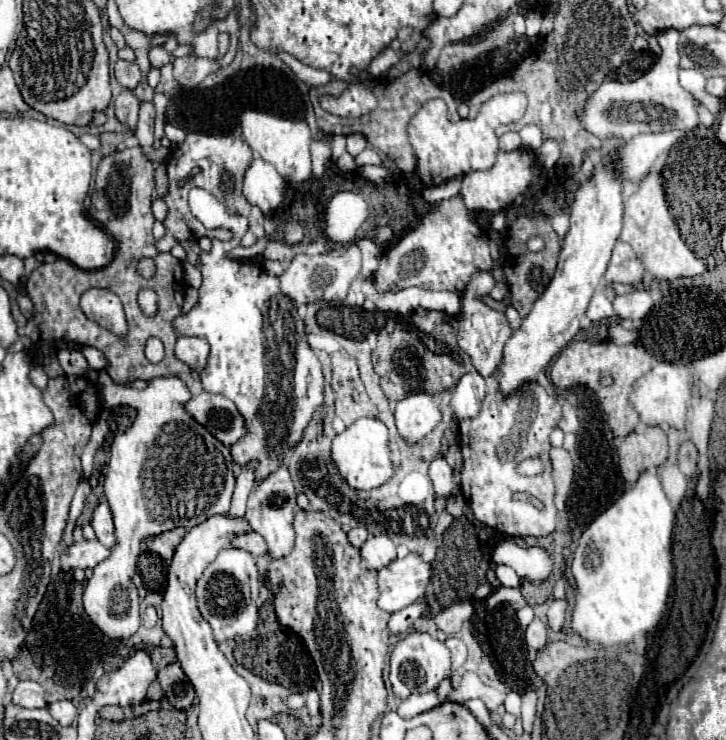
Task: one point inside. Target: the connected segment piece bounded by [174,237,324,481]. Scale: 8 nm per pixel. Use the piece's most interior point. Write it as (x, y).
(259, 357)

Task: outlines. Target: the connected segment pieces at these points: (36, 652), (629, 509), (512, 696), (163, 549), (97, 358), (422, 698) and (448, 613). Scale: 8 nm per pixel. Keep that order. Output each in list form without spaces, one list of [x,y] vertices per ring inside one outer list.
[[[56,571],[38,607],[26,643],[18,659],[12,661],[14,675],[20,681],[40,683],[46,691],[48,703],[60,699],[74,699],[98,667],[102,647],[104,637],[82,609],[82,583],[72,577],[72,571]]]
[[[666,461],[665,464],[658,466],[654,471],[644,471],[638,481],[634,485],[630,485],[625,482],[624,491],[622,495],[606,509],[602,511],[590,525],[588,529],[582,533],[580,541],[578,541],[578,549],[574,553],[574,559],[572,559],[572,565],[570,565],[570,571],[576,579],[576,587],[578,587],[578,595],[576,595],[576,607],[574,607],[574,615],[572,615],[572,627],[576,633],[580,633],[584,639],[588,641],[594,641],[594,643],[600,643],[600,645],[622,645],[622,643],[630,643],[636,635],[646,635],[648,631],[654,631],[664,609],[666,609],[666,601],[668,601],[668,593],[670,593],[670,585],[672,585],[672,534],[675,525],[676,512],[678,509],[672,505],[670,497],[666,495],[666,489],[664,489],[664,479],[672,475],[672,471],[678,471],[684,479],[686,476],[678,467],[678,461]]]
[[[510,689],[510,691],[506,693],[506,699],[504,699],[504,707],[506,707],[506,711],[512,713],[514,717],[520,717],[520,705],[522,705],[522,697],[520,697],[520,693],[514,691],[514,689]]]
[[[176,527],[176,529],[172,529],[172,531],[164,531],[164,533],[160,533],[160,535],[150,537],[150,539],[146,541],[146,547],[148,547],[148,551],[158,553],[158,555],[164,557],[164,559],[172,559],[174,549],[176,549],[178,543],[182,541],[182,535],[184,535],[184,533],[186,533],[184,527]]]
[[[82,347],[82,353],[84,353],[84,357],[88,359],[88,365],[90,365],[92,369],[100,371],[100,369],[106,369],[106,367],[108,367],[108,359],[104,357],[102,351],[92,349],[92,347]]]
[[[428,691],[428,693],[414,693],[410,697],[406,697],[400,707],[398,707],[398,715],[402,719],[412,719],[424,711],[434,709],[436,705],[440,705],[440,697],[438,691]]]
[[[466,599],[466,601],[452,603],[450,607],[438,611],[434,615],[434,623],[446,635],[454,635],[454,629],[460,631],[462,623],[468,621],[472,615],[474,615],[474,601],[472,599]]]

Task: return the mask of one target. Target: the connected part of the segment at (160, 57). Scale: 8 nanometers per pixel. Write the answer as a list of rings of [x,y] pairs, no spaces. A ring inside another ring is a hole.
[[[156,45],[156,47],[150,49],[150,63],[152,63],[154,67],[166,65],[170,59],[172,59],[172,55],[170,55],[162,45]]]

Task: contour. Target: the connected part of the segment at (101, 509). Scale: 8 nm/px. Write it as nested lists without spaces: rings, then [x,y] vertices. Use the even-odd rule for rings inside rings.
[[[100,503],[94,511],[94,519],[92,519],[92,527],[96,531],[96,537],[102,545],[106,547],[116,547],[118,541],[116,541],[116,535],[114,535],[114,517],[112,517],[112,511],[108,507],[108,503]]]

